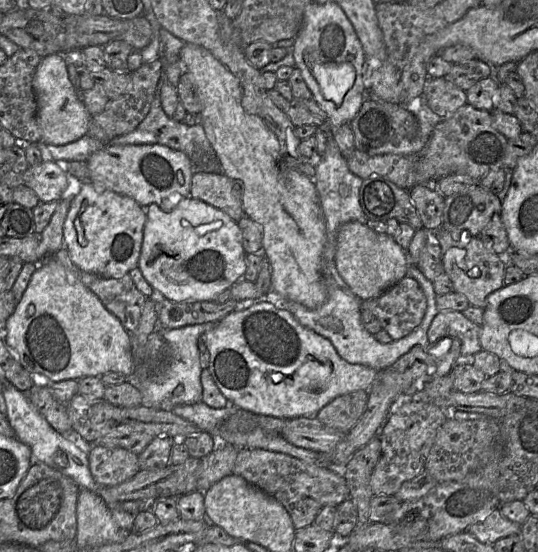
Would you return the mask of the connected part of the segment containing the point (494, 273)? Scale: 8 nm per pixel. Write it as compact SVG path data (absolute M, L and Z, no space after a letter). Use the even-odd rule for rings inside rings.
M442 228L432 233L432 240L440 246L444 273L451 279L454 292L463 294L471 306L484 308L489 294L504 287L505 268L509 265L507 253L499 256L486 248L479 237L470 236L468 231L461 231L460 238L455 241L451 233Z

